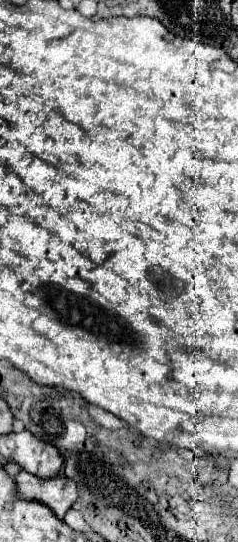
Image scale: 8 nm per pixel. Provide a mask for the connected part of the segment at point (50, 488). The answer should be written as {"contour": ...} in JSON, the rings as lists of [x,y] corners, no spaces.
{"contour":[[[20,471],[16,477],[16,497],[24,501],[38,501],[52,509],[52,513],[62,519],[64,513],[78,499],[76,485],[66,477],[40,479],[28,471]]]}

